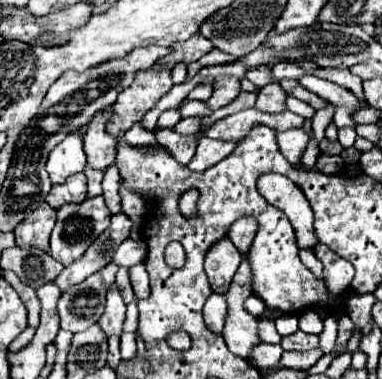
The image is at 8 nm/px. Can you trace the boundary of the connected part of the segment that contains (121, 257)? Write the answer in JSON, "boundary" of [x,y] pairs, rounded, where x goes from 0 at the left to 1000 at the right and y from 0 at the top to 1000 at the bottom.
{"boundary":[[[325,633],[314,644],[314,654],[304,660],[293,691],[335,707],[335,702],[377,691],[377,675],[382,675],[382,649],[377,649],[372,633]]]}

